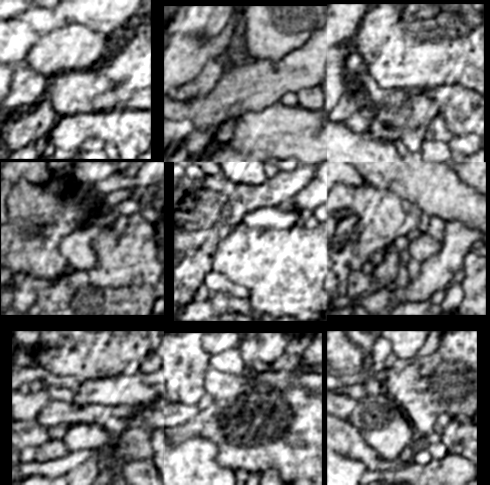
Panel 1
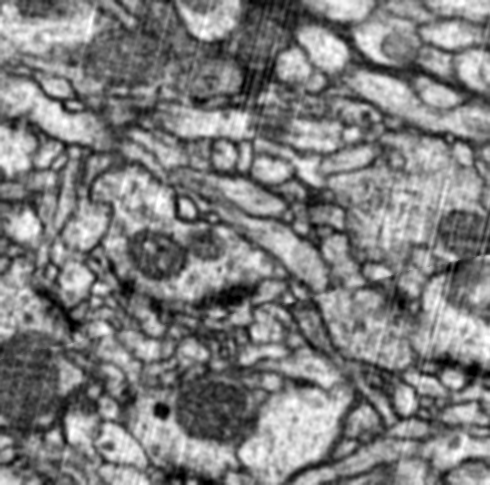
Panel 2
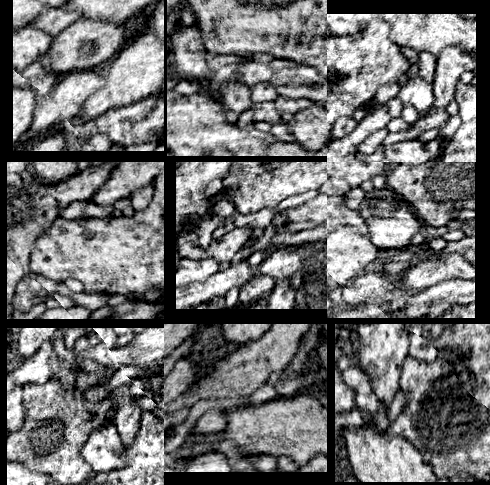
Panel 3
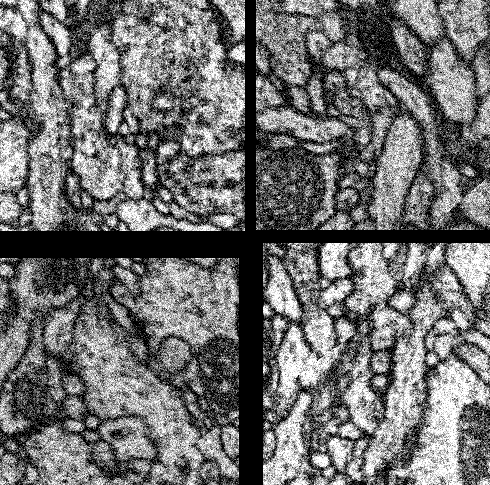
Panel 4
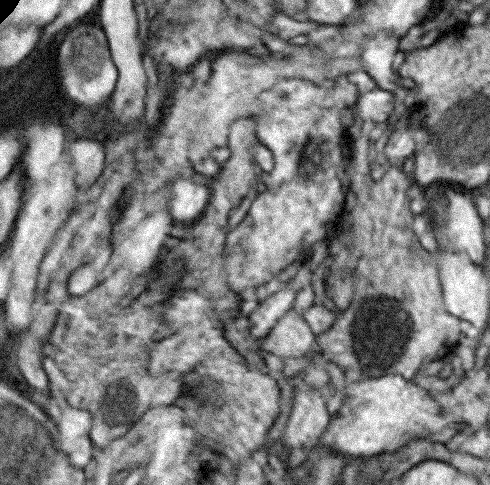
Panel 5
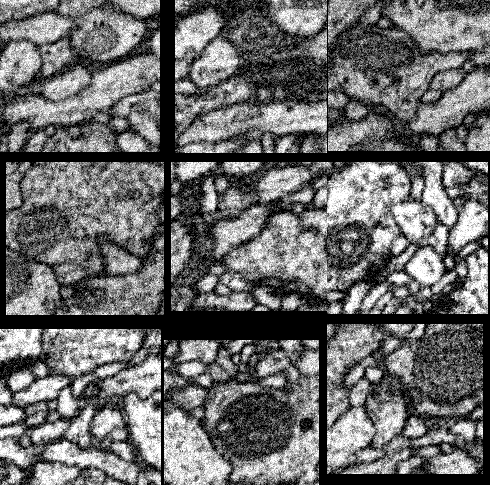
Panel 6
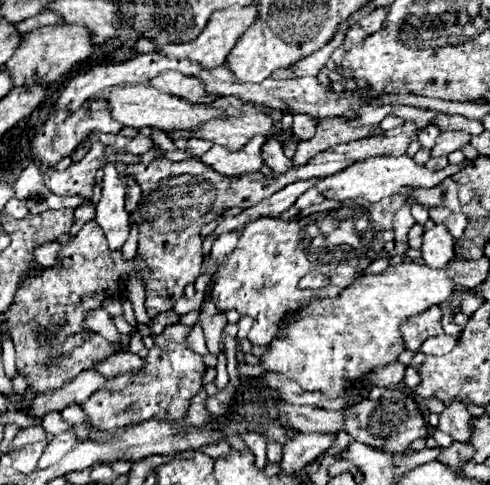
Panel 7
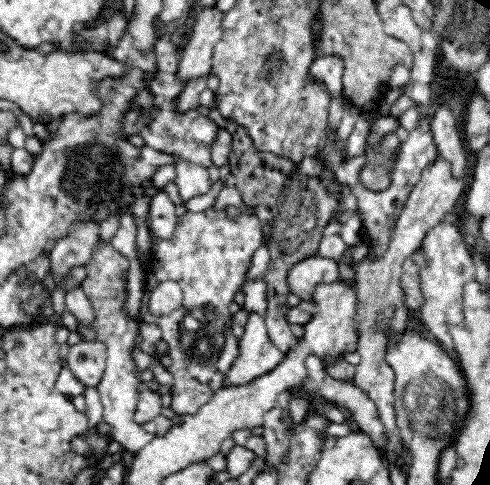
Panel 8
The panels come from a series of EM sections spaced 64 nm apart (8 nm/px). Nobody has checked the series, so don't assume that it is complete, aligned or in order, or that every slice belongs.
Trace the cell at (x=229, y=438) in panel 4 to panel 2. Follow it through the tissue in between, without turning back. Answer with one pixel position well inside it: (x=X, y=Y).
(x=75, y=281)

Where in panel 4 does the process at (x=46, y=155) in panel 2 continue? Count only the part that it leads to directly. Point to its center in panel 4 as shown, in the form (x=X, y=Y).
(x=340, y=451)

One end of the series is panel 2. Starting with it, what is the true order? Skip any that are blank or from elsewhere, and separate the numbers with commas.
2, 6, 5, 3, 1, 8, 4, 7

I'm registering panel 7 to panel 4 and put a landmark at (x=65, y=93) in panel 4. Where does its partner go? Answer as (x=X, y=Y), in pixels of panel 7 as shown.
(x=120, y=422)

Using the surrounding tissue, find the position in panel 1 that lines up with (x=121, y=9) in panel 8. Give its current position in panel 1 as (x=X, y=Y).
(x=107, y=476)

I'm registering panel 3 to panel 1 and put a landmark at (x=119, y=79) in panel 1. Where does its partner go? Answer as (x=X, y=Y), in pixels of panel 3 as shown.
(x=126, y=72)

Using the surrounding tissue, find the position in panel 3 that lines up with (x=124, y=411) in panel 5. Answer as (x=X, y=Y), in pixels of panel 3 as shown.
(x=44, y=448)

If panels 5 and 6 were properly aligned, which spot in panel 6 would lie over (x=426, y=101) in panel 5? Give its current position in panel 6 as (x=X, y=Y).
(x=456, y=305)

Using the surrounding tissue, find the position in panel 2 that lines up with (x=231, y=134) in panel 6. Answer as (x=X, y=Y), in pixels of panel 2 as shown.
(x=284, y=142)

